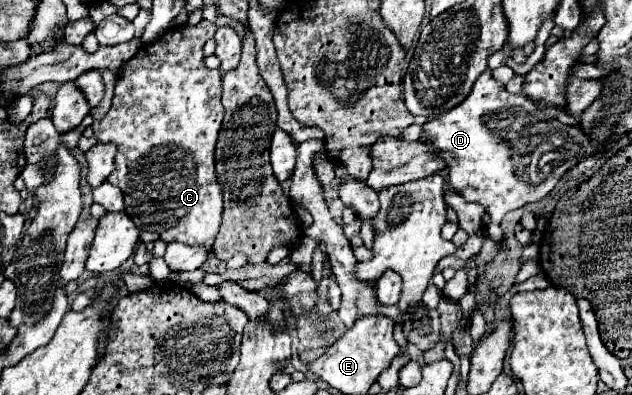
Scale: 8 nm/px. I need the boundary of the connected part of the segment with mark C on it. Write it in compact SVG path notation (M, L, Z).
M200 21L194 27L176 27L176 29L168 29L162 37L158 37L152 43L144 43L138 53L120 67L118 73L118 83L116 83L116 91L114 91L114 99L112 99L112 107L106 113L106 117L102 121L94 121L92 129L94 129L94 137L96 139L104 139L104 141L112 141L118 147L118 153L114 157L114 171L108 177L108 183L116 185L122 189L124 193L124 203L126 203L126 213L130 215L130 219L136 223L138 231L140 231L140 241L142 243L150 243L150 239L154 239L154 233L164 239L166 243L172 241L180 241L186 245L208 245L212 247L216 235L218 235L218 227L222 221L222 191L220 185L216 181L216 169L214 169L214 149L216 149L216 139L218 139L218 129L222 125L222 117L224 117L224 107L220 103L220 95L222 95L222 73L220 71L210 71L204 65L204 43L214 37L216 33L216 25L210 21Z

